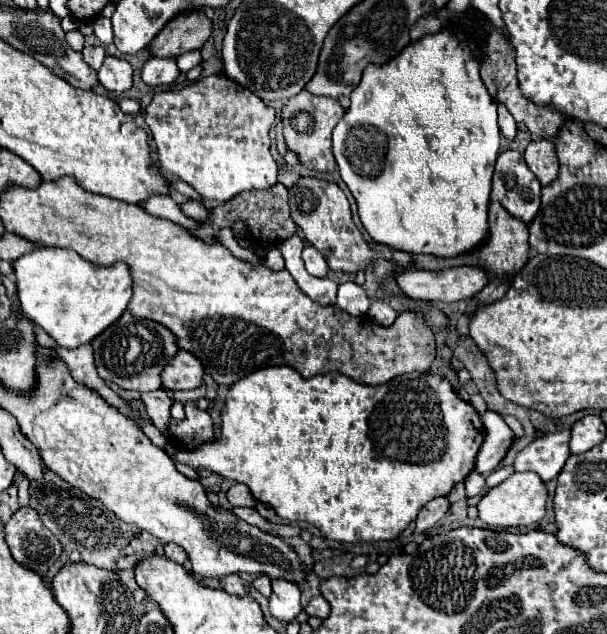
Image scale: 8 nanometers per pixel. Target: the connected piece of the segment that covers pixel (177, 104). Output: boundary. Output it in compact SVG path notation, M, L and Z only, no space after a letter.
M216 74L216 76L206 76L206 78L200 78L196 82L192 82L190 86L182 88L182 90L168 90L168 92L158 92L150 106L144 110L144 122L148 124L150 132L152 132L152 138L156 142L156 152L158 152L158 164L164 172L168 174L176 174L180 176L184 182L188 182L194 190L200 192L202 198L208 198L208 200L220 200L220 202L226 202L230 198L234 198L236 194L244 192L244 190L266 190L266 186L274 186L276 184L276 174L278 174L278 164L274 162L272 154L270 154L270 128L274 124L274 108L264 104L256 94L252 94L250 90L244 90L240 84L232 82L230 78L226 78L224 74Z

